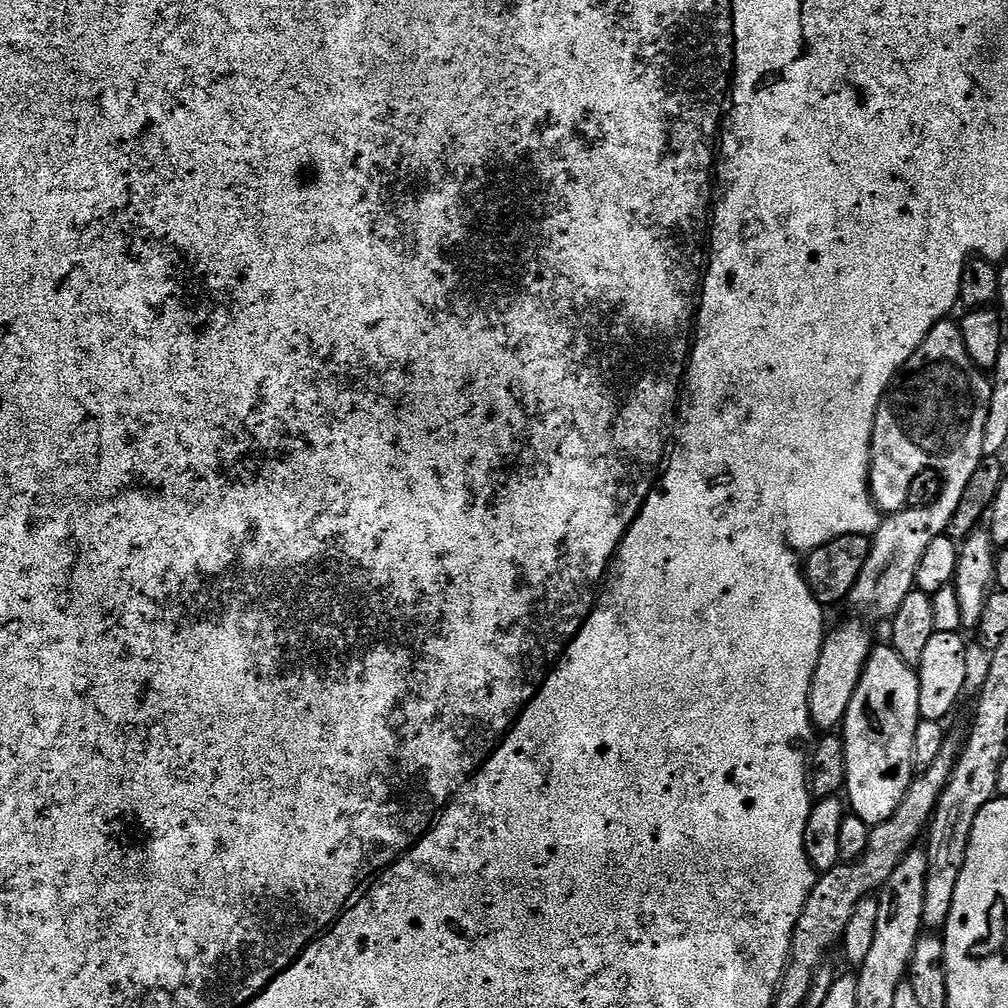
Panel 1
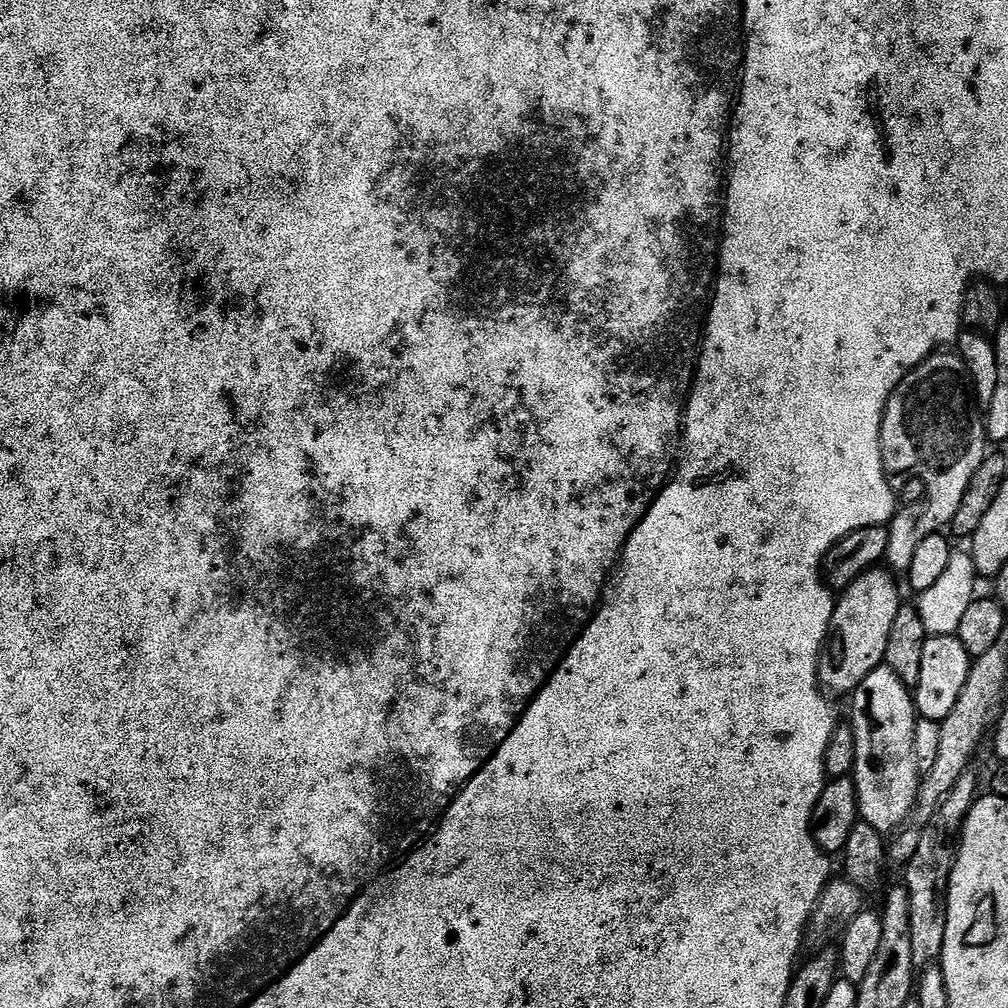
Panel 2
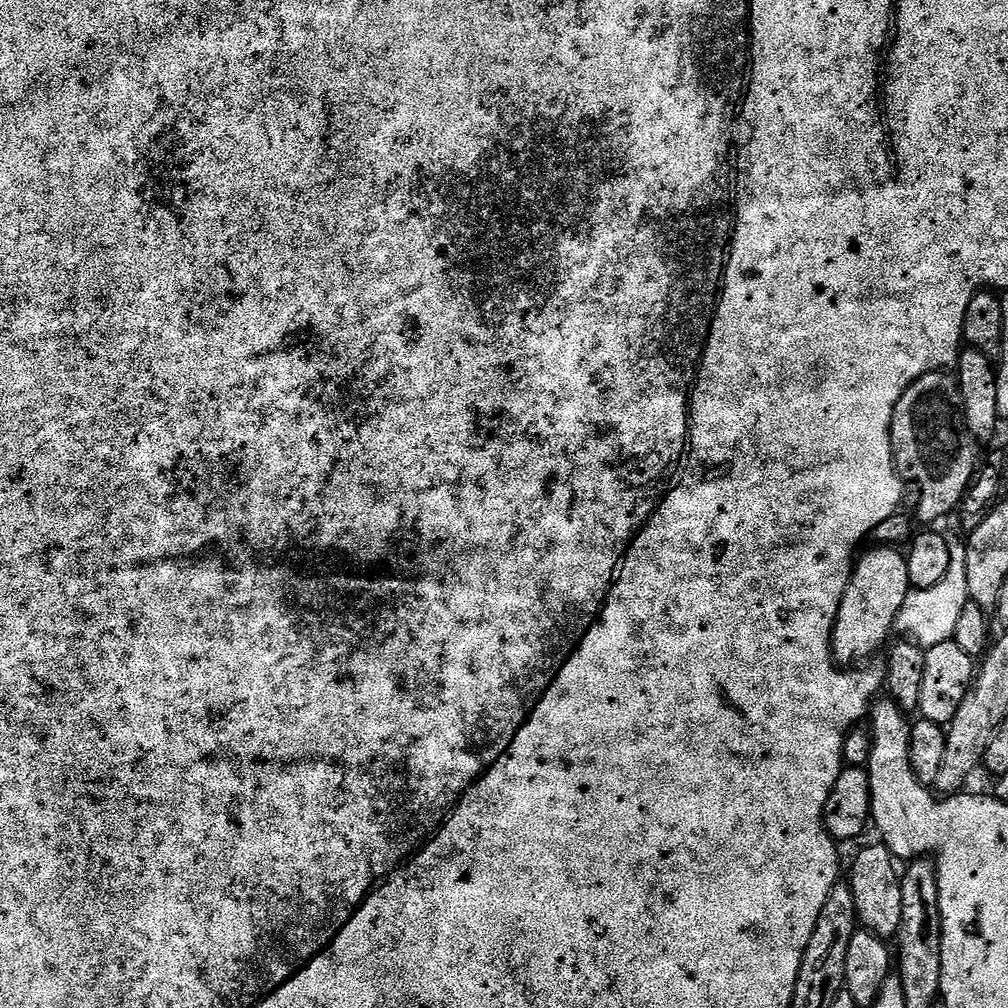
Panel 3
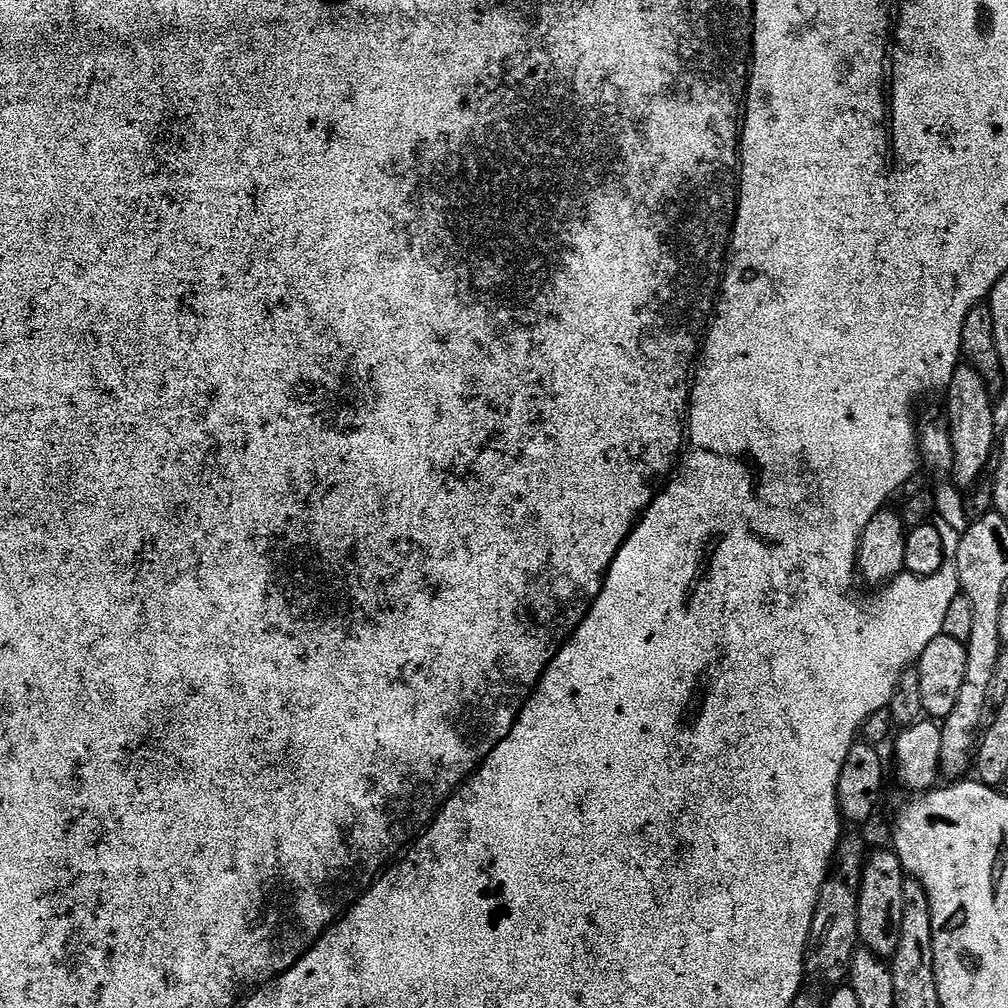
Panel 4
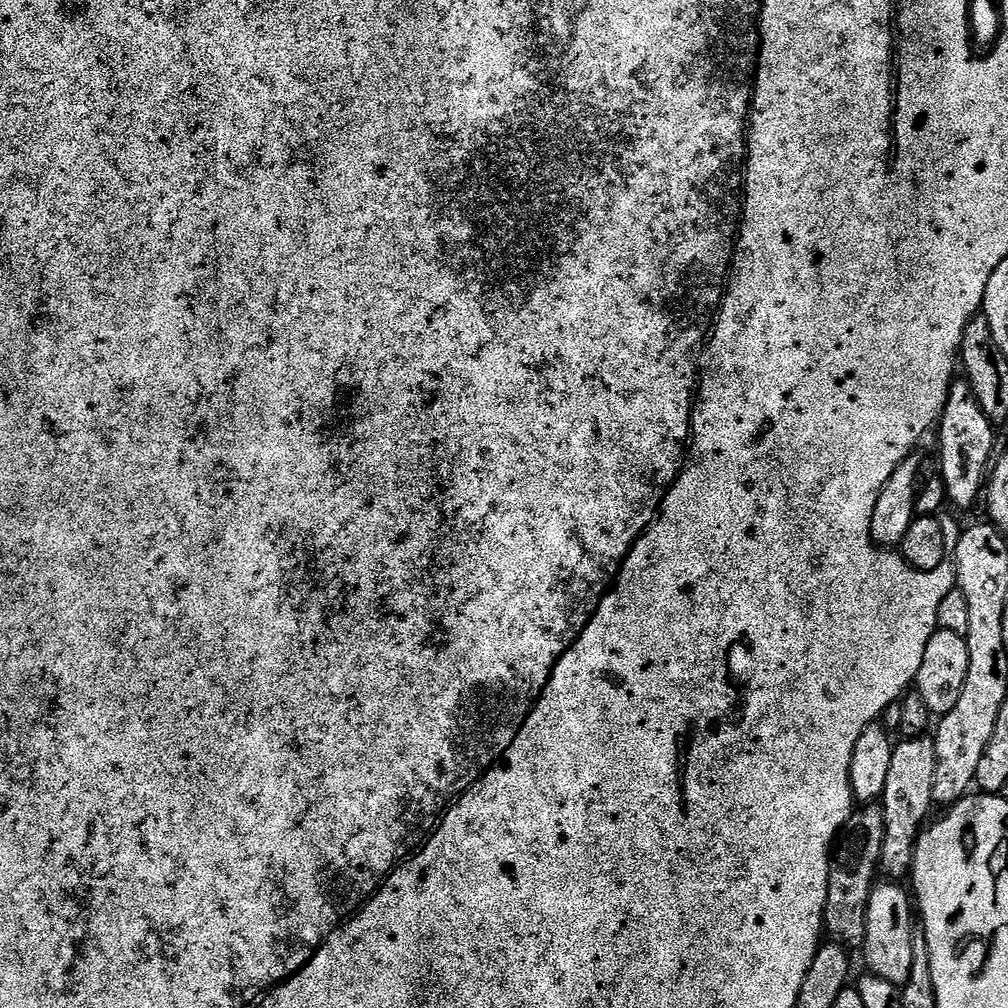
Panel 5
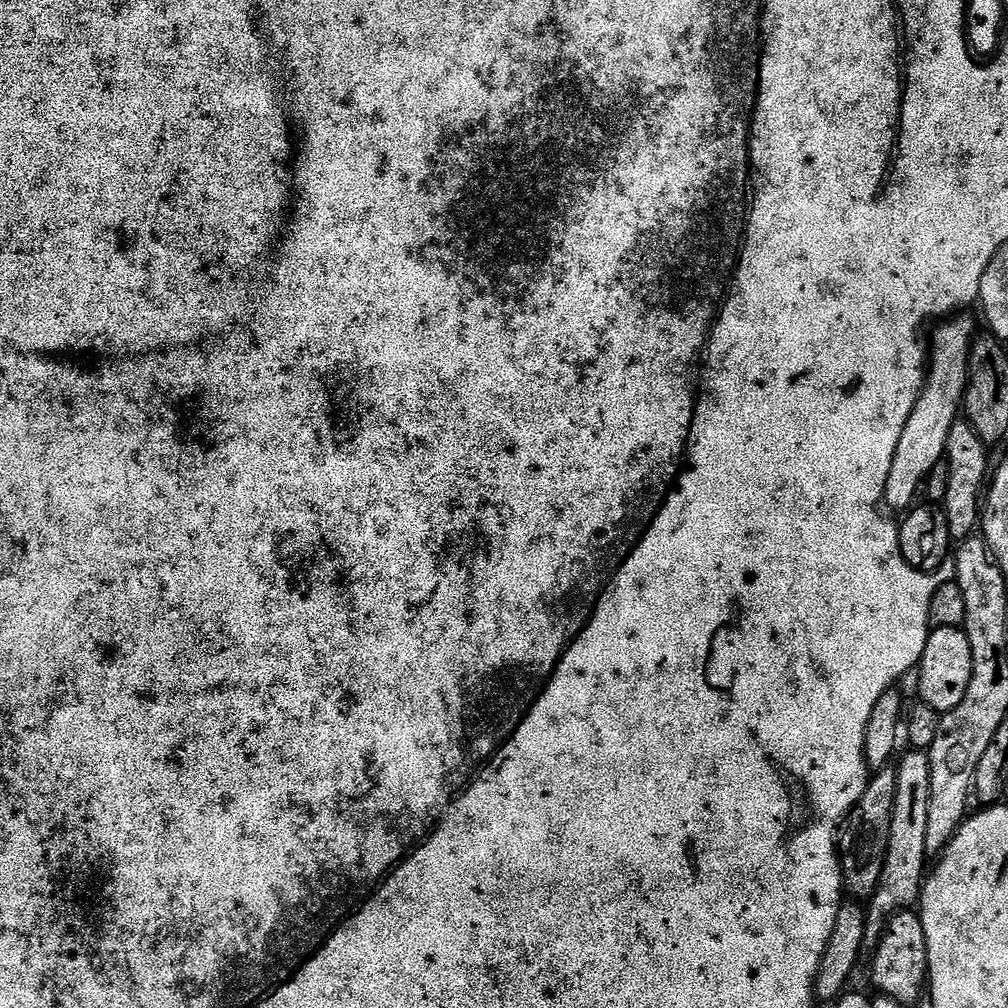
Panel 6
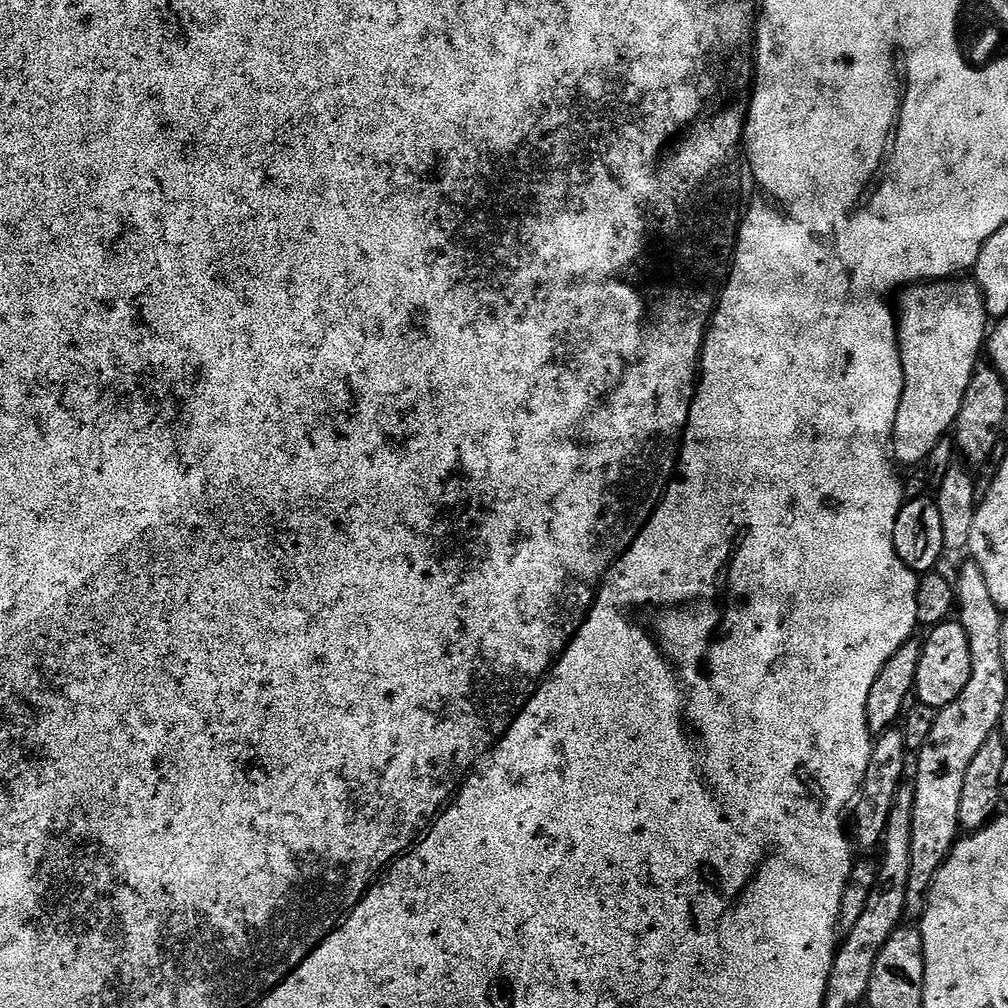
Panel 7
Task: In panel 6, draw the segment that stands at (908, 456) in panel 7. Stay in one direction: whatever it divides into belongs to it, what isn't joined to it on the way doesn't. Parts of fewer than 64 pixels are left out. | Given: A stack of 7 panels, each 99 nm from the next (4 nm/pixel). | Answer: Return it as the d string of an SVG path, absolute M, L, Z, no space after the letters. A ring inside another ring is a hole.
M956 314L935 325L936 333L932 336L932 344L930 340L930 363L926 368L924 388L920 391L918 402L902 430L902 438L898 438L898 450L894 450L894 462L890 462L890 474L886 478L886 486L884 487L883 503L887 507L889 504L896 512L903 513L913 507L914 501L912 499L915 498L916 491L919 488L921 491L930 470L934 470L934 466L944 460L946 438L950 434L952 425L957 423L958 417L961 415L964 392L968 388L968 355L974 339L972 320L964 315L968 314Z

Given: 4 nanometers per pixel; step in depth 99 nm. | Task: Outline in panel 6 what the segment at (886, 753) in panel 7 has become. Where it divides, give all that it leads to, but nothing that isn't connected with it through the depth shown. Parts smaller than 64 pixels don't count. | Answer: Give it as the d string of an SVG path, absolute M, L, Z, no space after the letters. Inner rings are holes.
M885 766L869 779L864 787L862 798L839 821L835 829L836 855L840 861L842 888L849 897L864 902L876 891L876 883L880 877L879 871L868 872L872 863L877 863L888 842L888 831L892 821L892 806L896 793L896 774L891 767Z

